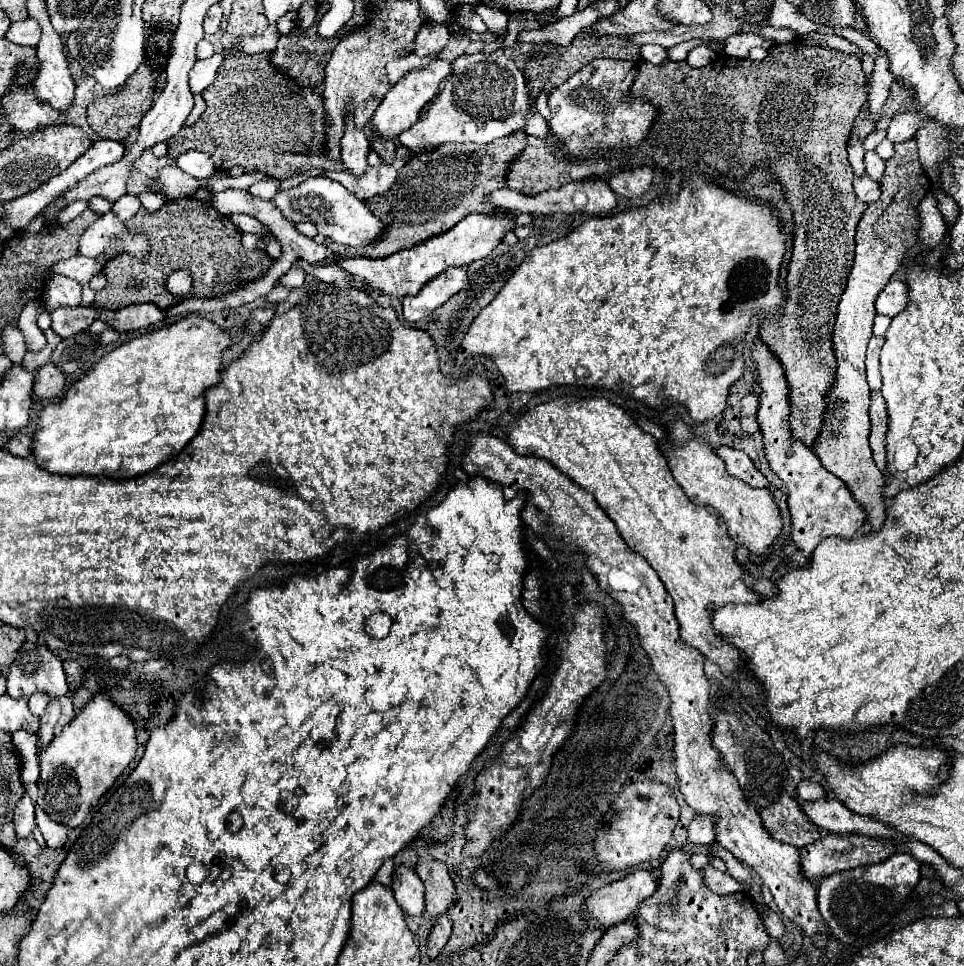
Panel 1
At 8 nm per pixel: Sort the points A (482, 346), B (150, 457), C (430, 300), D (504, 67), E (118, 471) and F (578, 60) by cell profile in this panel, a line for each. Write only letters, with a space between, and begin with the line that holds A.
A
B E
C
D
F

